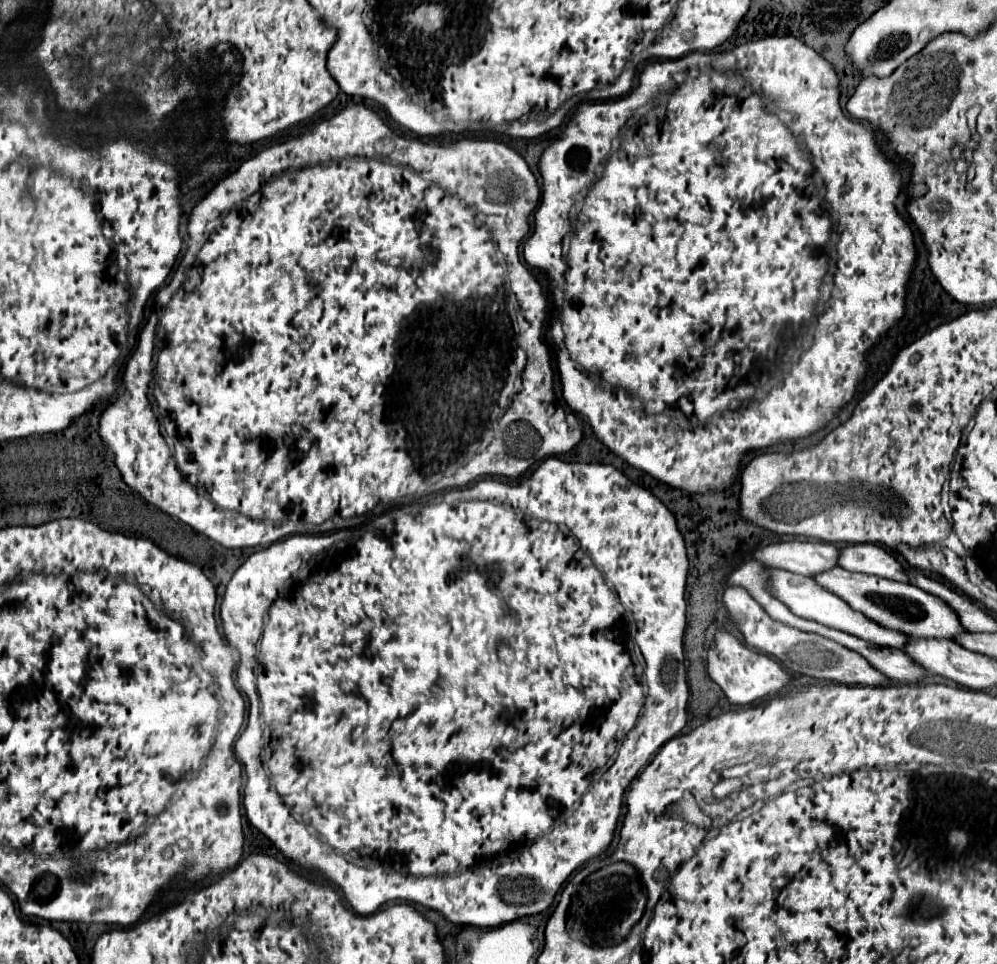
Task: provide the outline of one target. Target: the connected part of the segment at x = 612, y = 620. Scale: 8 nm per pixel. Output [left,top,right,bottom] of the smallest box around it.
[220,457,688,927]

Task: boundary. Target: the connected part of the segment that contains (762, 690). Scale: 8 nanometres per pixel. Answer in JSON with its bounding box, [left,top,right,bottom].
[708,629,790,705]

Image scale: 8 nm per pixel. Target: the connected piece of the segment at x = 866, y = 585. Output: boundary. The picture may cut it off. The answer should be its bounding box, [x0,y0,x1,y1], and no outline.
[812,567,964,639]

